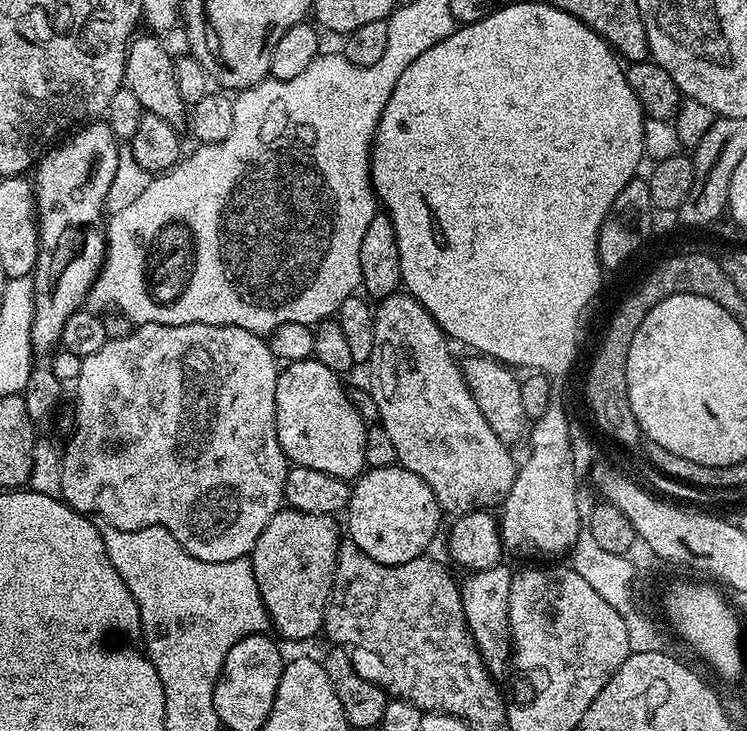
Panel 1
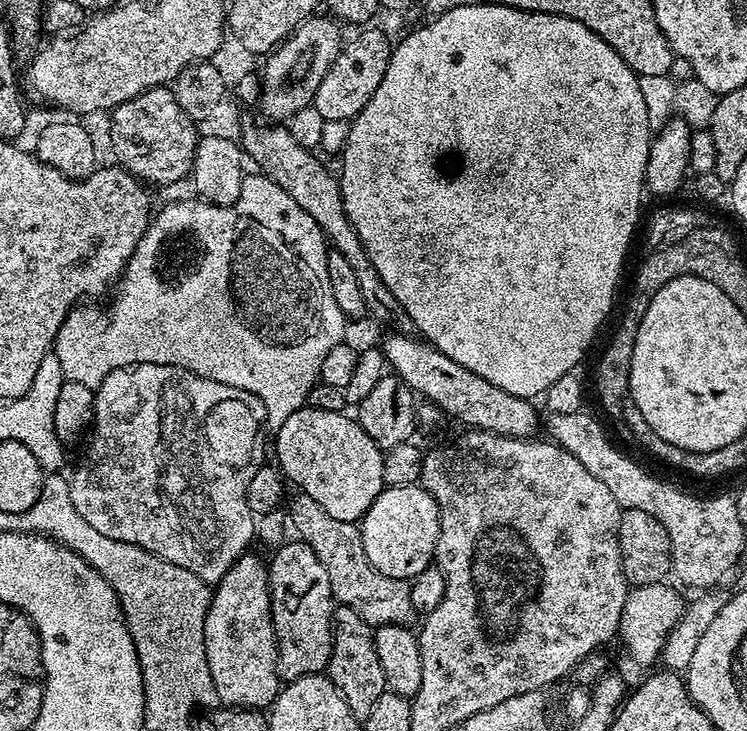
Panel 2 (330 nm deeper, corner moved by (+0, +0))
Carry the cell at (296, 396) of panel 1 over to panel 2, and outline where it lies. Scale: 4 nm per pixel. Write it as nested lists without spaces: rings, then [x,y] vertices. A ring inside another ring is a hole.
[[[305,406],[290,414],[290,418],[286,418],[286,422],[282,422],[282,426],[275,429],[274,436],[277,460],[275,463],[281,473],[291,483],[293,480],[303,495],[314,498],[314,502],[318,502],[322,510],[326,510],[332,517],[342,522],[356,524],[363,520],[366,510],[374,506],[374,498],[378,498],[378,494],[386,486],[382,478],[384,452],[351,415],[330,410],[314,410]]]

